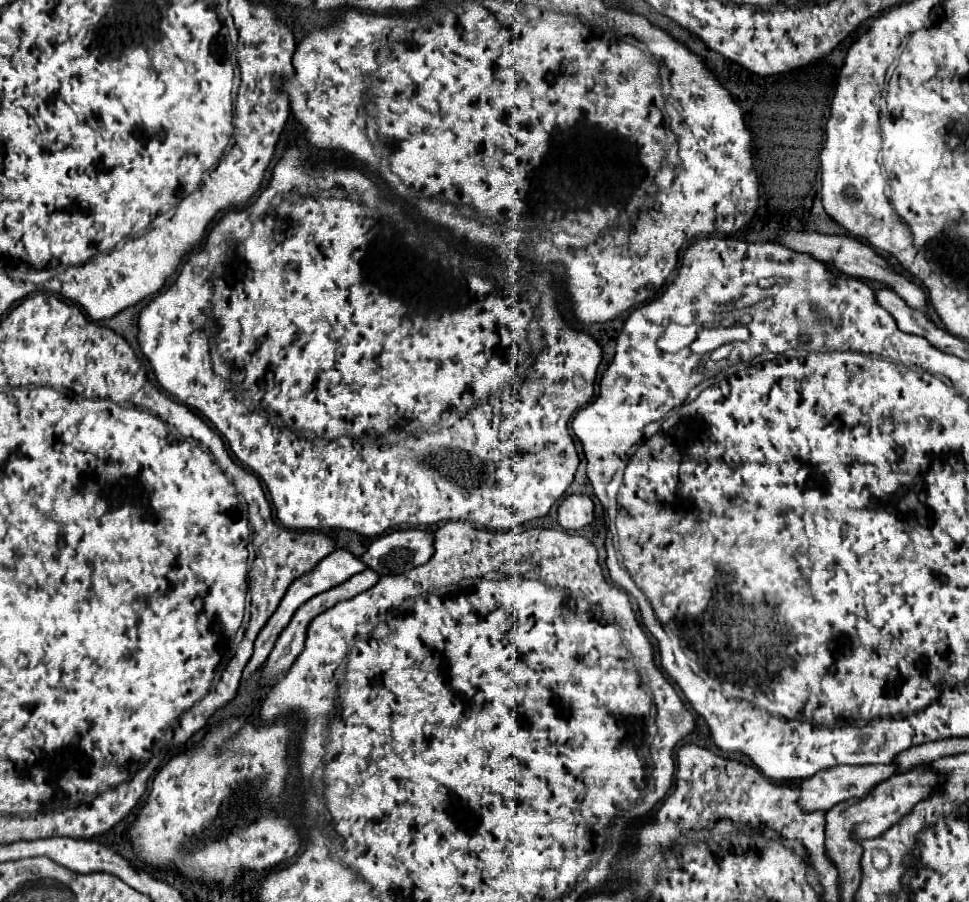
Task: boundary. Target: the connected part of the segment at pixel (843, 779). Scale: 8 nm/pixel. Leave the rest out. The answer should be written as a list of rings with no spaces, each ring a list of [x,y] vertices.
[[[871,764],[871,766],[841,766],[841,768],[821,770],[821,772],[817,772],[817,776],[803,780],[803,784],[799,788],[799,804],[803,806],[803,810],[829,810],[843,800],[861,798],[873,786],[877,786],[881,780],[887,780],[895,774],[899,774],[899,768],[895,764],[889,764],[889,766],[877,766],[877,764]]]

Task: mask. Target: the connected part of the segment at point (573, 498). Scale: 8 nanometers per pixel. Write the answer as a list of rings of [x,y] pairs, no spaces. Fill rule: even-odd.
[[[571,494],[559,506],[559,524],[565,530],[579,530],[593,522],[593,502],[585,494]]]

